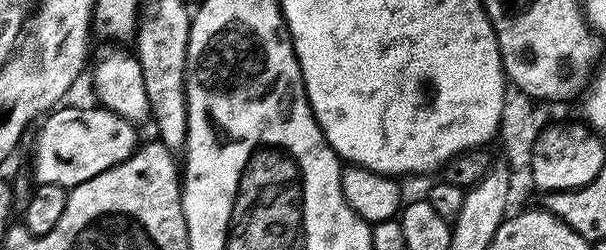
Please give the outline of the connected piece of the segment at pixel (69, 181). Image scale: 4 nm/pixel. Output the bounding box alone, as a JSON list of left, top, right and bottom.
[30,108,137,187]

